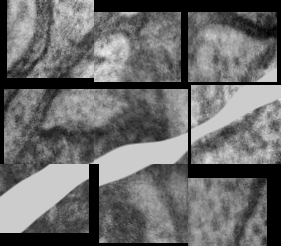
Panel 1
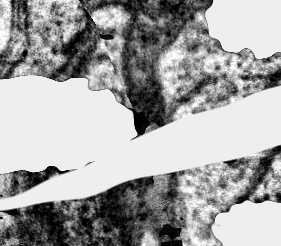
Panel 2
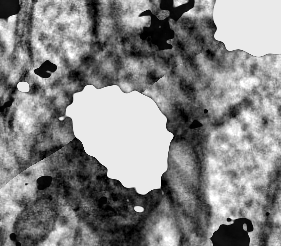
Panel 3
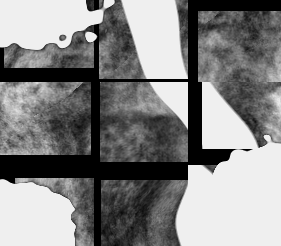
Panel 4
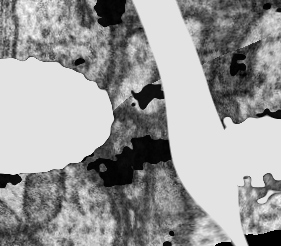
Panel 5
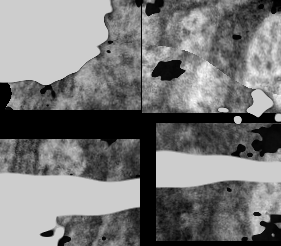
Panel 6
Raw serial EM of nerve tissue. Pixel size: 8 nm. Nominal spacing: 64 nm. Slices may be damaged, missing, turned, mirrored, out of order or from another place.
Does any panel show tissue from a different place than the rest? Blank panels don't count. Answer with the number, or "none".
none

